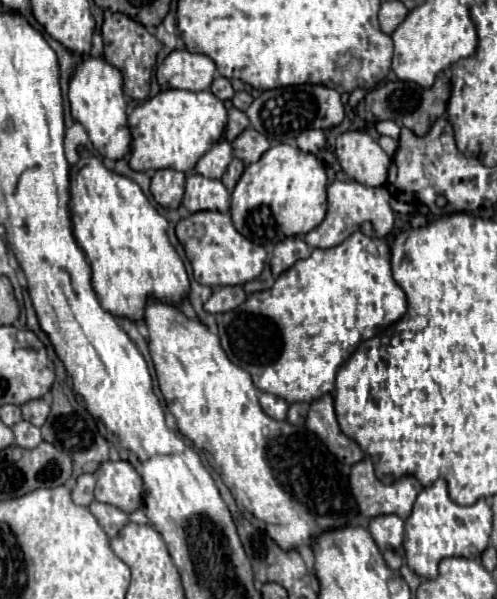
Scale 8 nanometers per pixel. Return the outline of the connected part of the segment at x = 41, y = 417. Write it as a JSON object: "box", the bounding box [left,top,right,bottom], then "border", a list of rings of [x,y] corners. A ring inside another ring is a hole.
{"box":[22,400,50,426],"border":[[[30,400],[22,406],[22,418],[34,426],[42,426],[48,418],[50,406],[44,400]]]}

